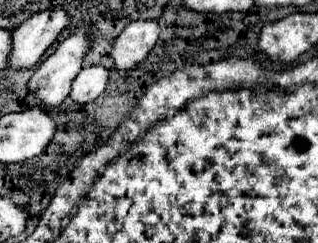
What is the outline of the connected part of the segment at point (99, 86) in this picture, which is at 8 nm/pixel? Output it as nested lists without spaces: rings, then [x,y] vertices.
[[[89,66],[89,68],[83,68],[77,74],[77,78],[73,80],[69,98],[75,104],[89,104],[99,94],[103,94],[107,82],[109,82],[109,70],[105,66]]]

